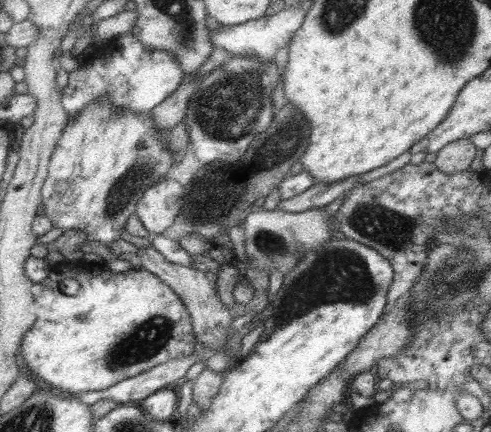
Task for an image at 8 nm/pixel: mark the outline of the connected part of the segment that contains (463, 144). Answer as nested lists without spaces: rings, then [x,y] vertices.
[[[469,138],[453,141],[436,152],[433,164],[445,174],[462,172],[470,168],[471,160],[475,158],[475,149]]]

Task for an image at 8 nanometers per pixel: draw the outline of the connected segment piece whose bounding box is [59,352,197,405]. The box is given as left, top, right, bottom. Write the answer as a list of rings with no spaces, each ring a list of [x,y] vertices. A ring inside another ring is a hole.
[[[191,352],[185,358],[174,358],[163,364],[153,366],[145,372],[140,372],[132,377],[124,378],[109,388],[100,391],[79,393],[59,392],[59,395],[67,395],[80,400],[80,403],[92,405],[103,399],[114,400],[116,403],[140,402],[146,396],[153,394],[163,387],[174,387],[175,380],[185,376],[187,368],[197,362],[196,356]]]

